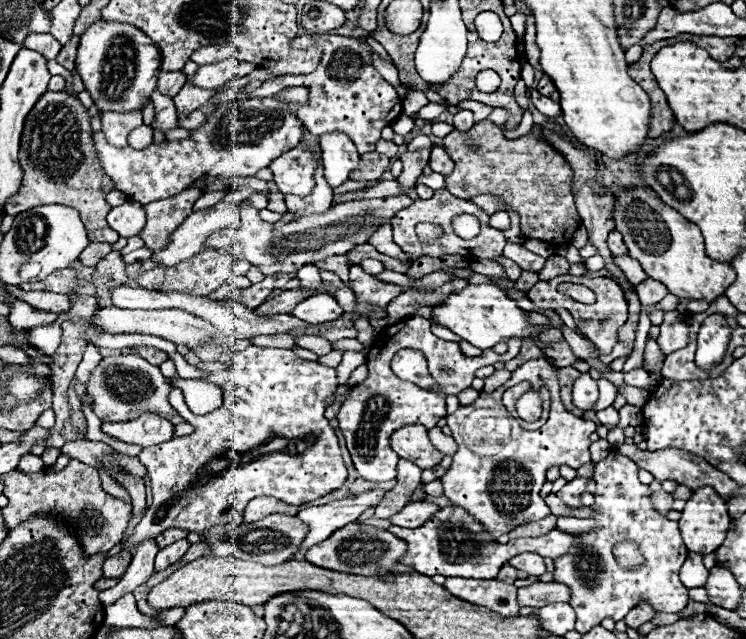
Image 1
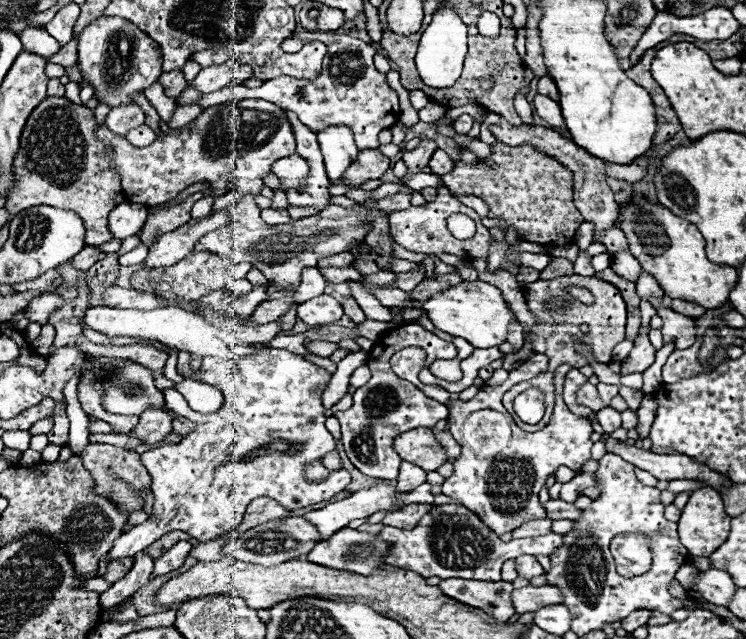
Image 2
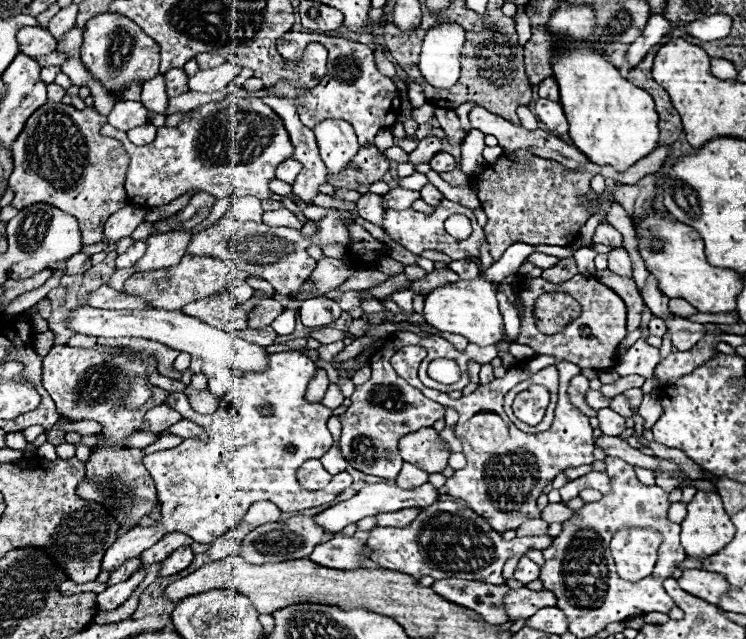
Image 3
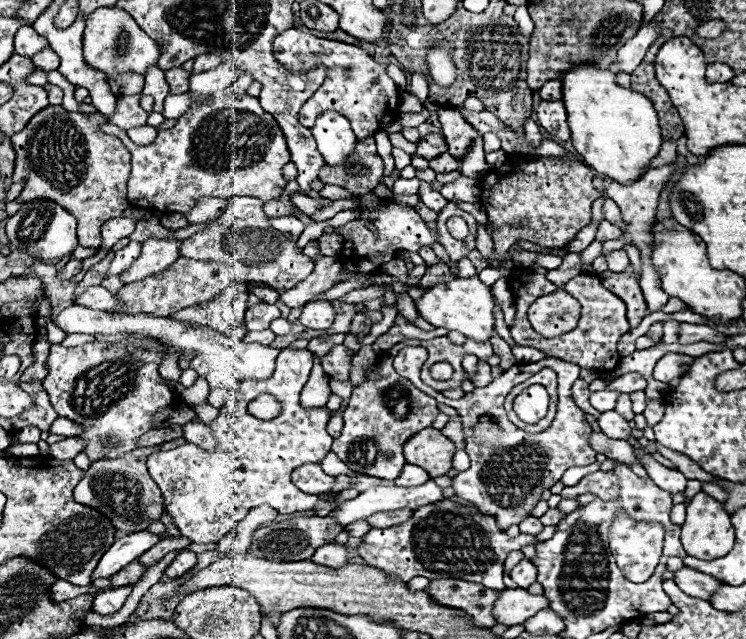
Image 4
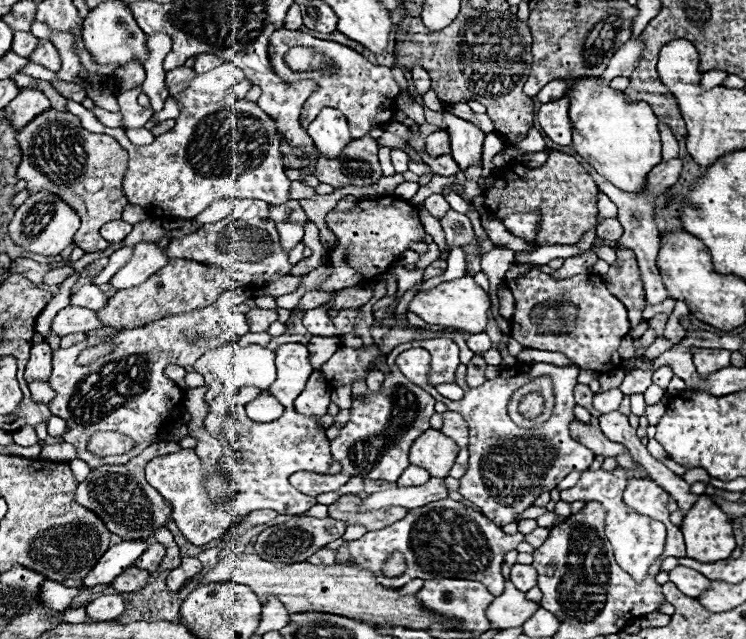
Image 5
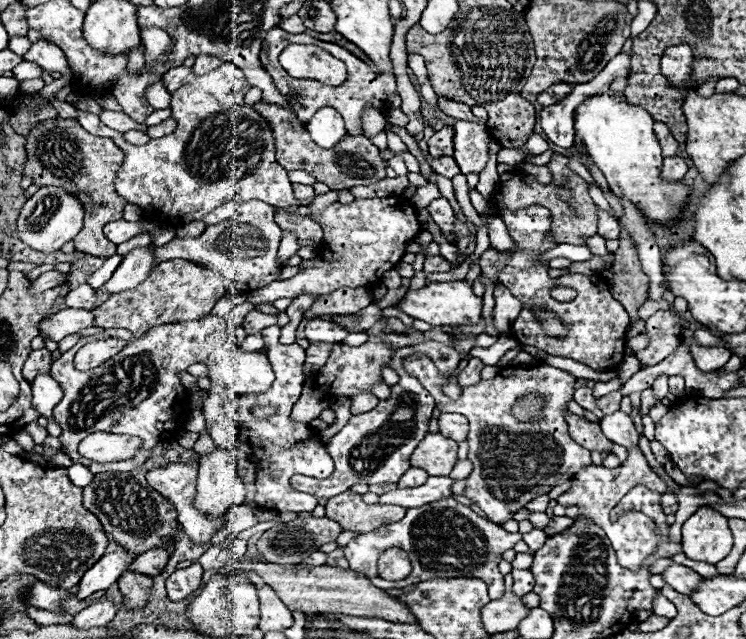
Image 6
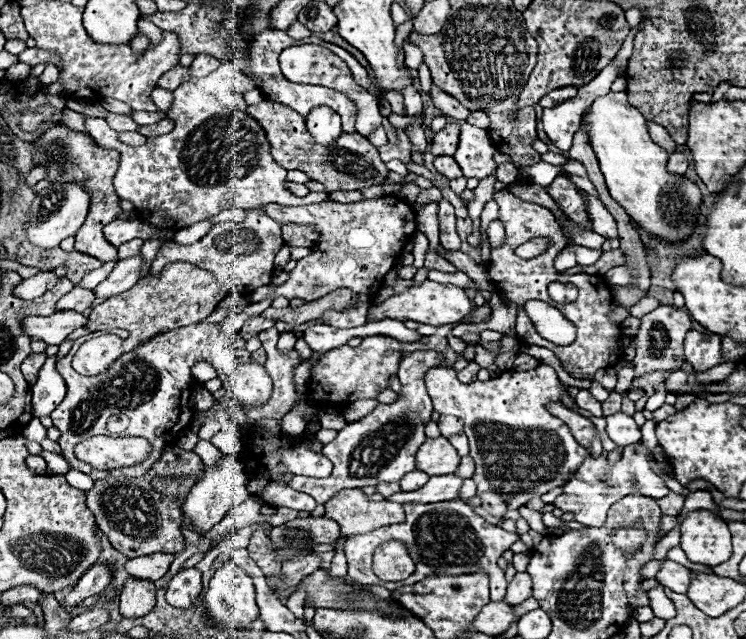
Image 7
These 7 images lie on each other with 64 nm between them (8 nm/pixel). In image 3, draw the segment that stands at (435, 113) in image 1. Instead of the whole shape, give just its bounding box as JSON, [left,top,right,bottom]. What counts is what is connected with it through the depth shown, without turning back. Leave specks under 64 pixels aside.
[412,102,436,124]

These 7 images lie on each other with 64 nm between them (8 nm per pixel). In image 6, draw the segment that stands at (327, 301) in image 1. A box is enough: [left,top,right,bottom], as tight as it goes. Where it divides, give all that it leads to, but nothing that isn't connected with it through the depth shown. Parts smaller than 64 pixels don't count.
[306,318,348,344]

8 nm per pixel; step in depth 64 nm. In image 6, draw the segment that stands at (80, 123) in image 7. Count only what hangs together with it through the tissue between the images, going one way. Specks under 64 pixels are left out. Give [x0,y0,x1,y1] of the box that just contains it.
[52,98,78,120]

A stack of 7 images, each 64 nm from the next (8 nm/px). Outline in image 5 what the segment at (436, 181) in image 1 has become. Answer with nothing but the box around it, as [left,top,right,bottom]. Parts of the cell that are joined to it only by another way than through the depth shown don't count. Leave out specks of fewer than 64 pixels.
[394,182,420,200]

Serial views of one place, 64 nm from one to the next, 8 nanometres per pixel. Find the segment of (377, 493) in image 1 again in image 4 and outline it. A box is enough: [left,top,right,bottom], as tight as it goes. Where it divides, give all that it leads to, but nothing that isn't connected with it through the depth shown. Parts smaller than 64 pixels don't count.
[330,480,444,526]

